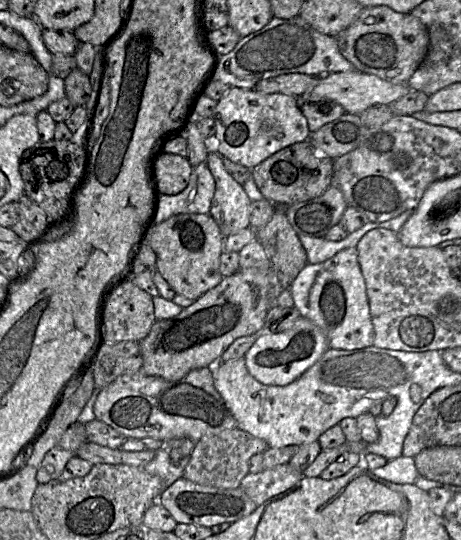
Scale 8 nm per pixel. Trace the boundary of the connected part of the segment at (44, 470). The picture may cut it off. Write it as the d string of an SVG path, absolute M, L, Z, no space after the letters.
M95 387L77 421L66 429L59 442L46 453L36 474L39 484L57 480L69 459L76 456L78 449L88 442L85 424L96 419L93 407L99 393L100 389Z

